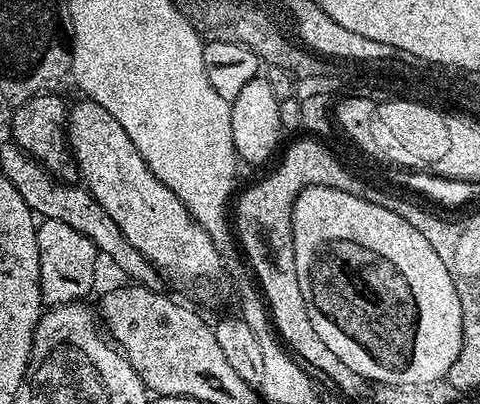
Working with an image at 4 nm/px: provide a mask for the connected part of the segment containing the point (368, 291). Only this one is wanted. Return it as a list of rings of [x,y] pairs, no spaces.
[[[306,187],[295,198],[291,210],[291,228],[293,229],[293,257],[297,265],[297,285],[301,285],[301,297],[305,297],[305,309],[309,309],[309,321],[313,321],[313,330],[317,337],[325,341],[325,346],[341,361],[341,365],[349,365],[353,373],[367,377],[373,381],[381,381],[385,385],[429,385],[446,380],[453,361],[457,361],[457,353],[461,353],[463,344],[463,318],[461,317],[461,301],[457,301],[457,289],[453,289],[453,277],[449,277],[449,269],[437,257],[437,253],[405,221],[405,217],[397,217],[393,209],[381,209],[373,201],[365,201],[348,191],[332,187]]]

